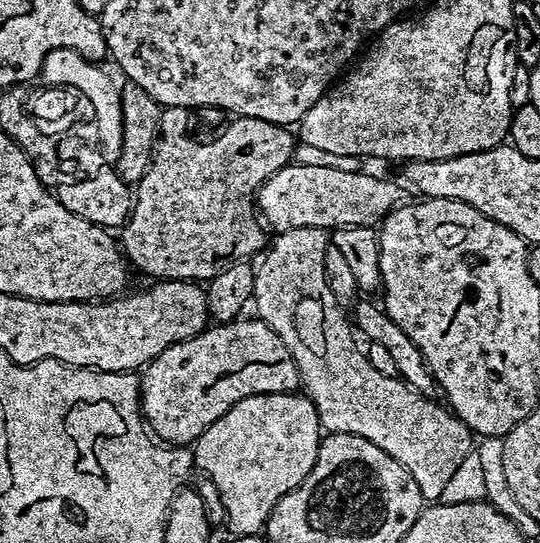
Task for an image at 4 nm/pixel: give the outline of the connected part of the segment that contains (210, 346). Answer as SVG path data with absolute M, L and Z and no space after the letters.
M243 320L212 324L196 337L165 347L161 355L143 366L139 407L146 428L160 442L171 447L190 446L241 399L266 393L293 393L300 388L299 372L289 347L265 322Z

